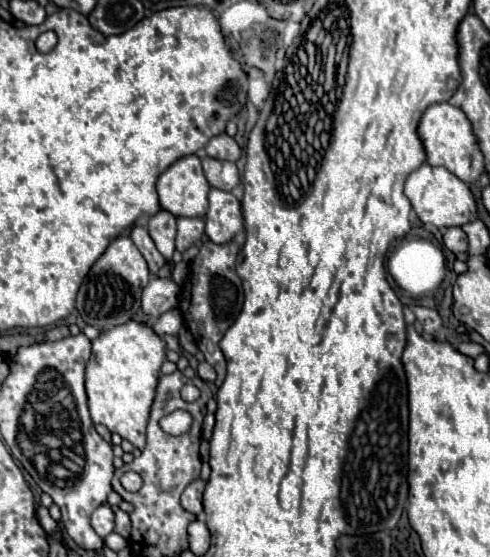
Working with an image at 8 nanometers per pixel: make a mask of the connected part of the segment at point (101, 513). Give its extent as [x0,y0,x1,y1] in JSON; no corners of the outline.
[92,503,114,537]

